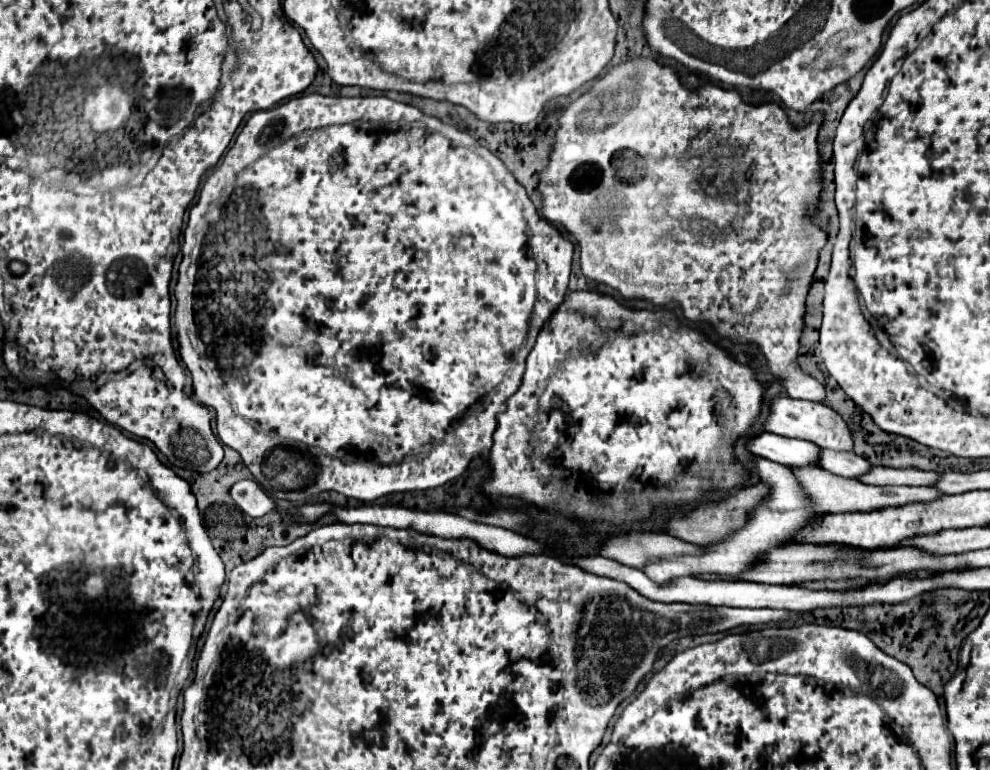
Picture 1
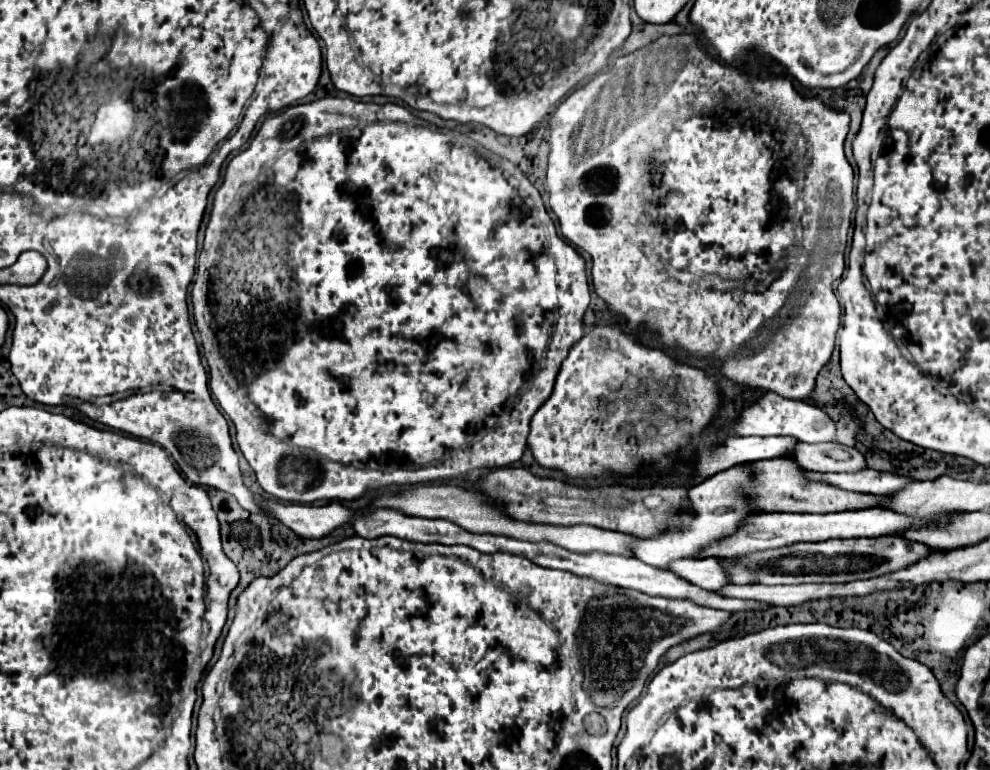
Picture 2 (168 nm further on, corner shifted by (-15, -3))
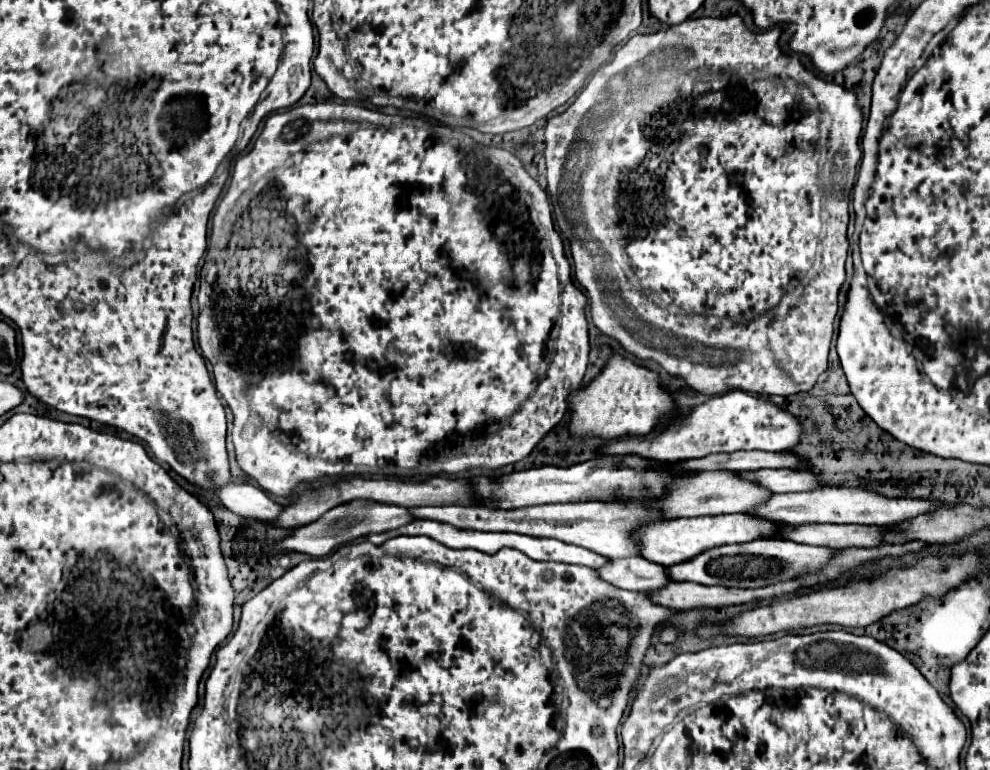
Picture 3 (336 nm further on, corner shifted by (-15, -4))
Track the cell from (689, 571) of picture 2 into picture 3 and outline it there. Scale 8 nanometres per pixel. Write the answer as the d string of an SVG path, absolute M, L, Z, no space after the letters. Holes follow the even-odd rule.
M642 557L610 559L604 567L598 569L598 575L610 585L628 591L652 591L668 583L664 567L654 565Z

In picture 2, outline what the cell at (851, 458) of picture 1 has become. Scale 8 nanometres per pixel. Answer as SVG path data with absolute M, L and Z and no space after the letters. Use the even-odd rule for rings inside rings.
M802 444L792 456L804 470L812 472L860 472L868 468L866 458L850 446L832 444Z

